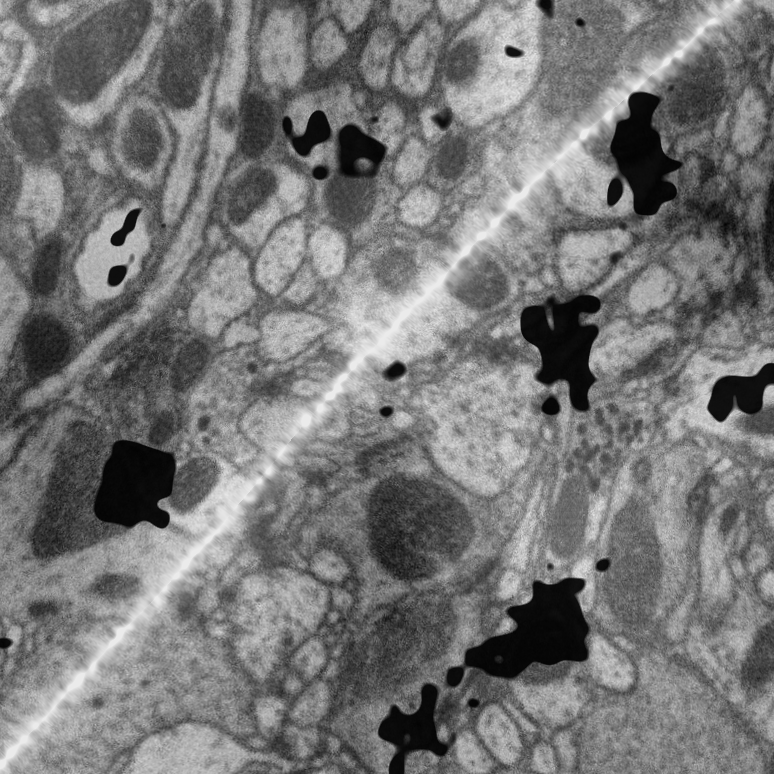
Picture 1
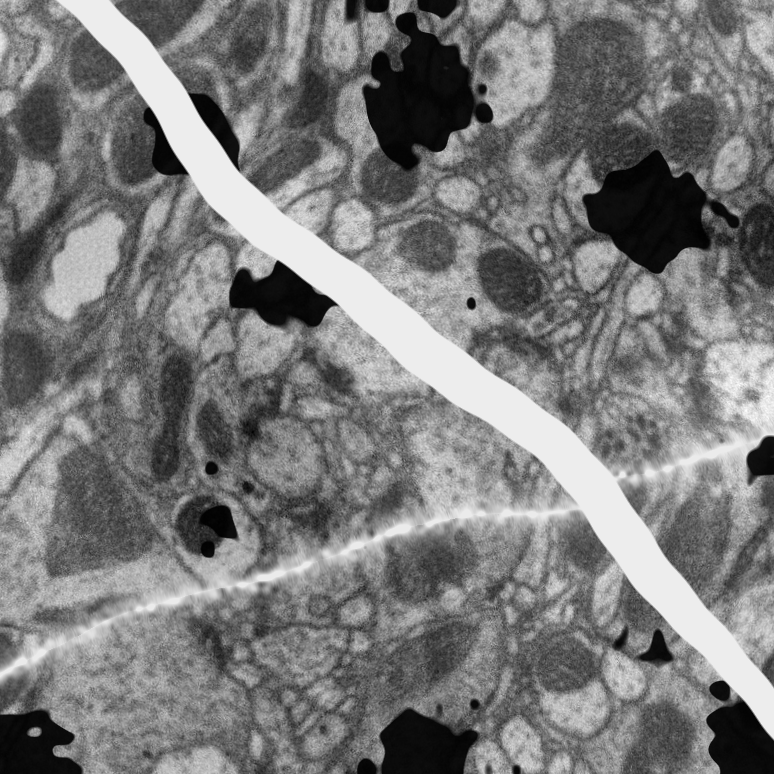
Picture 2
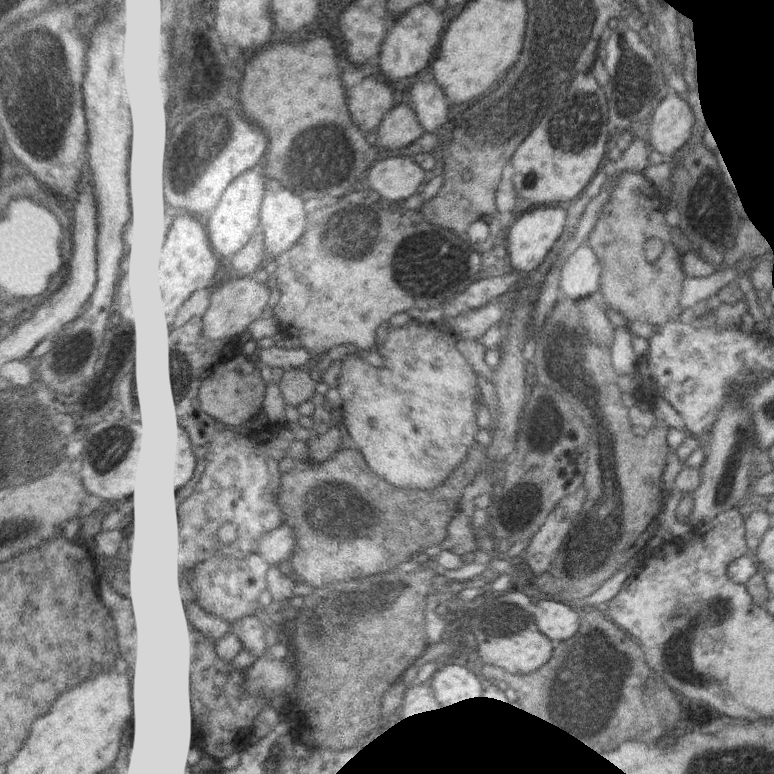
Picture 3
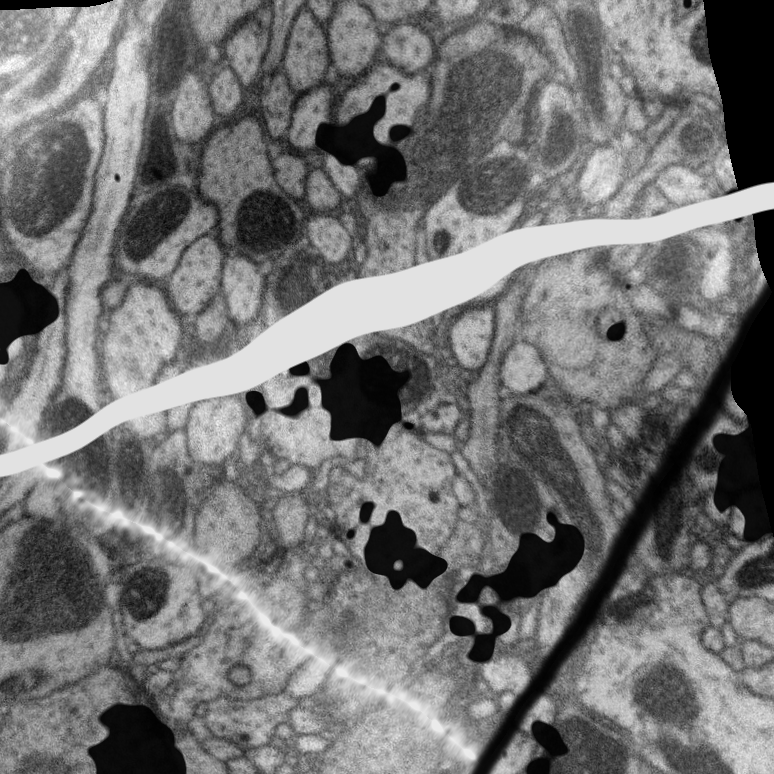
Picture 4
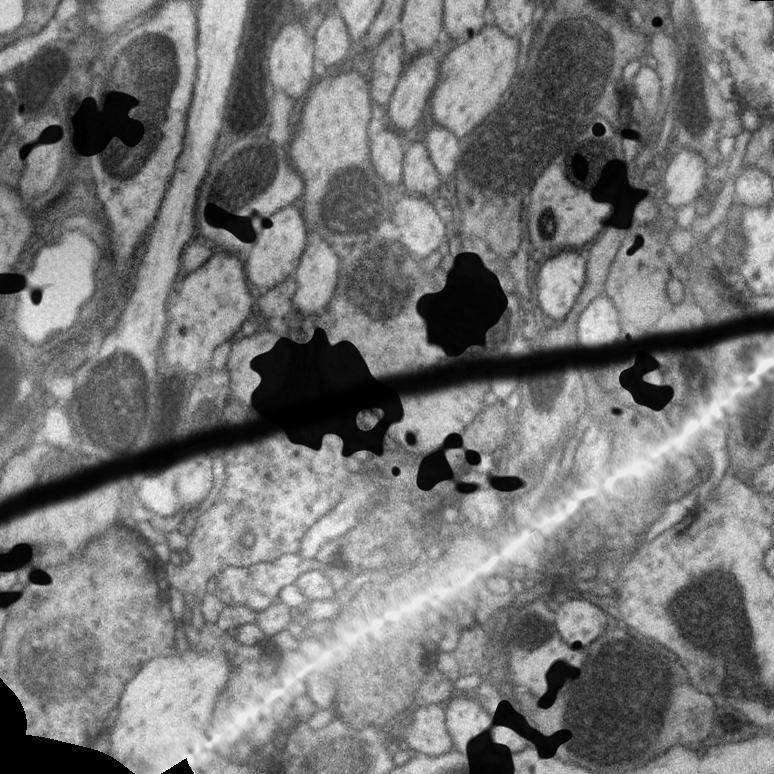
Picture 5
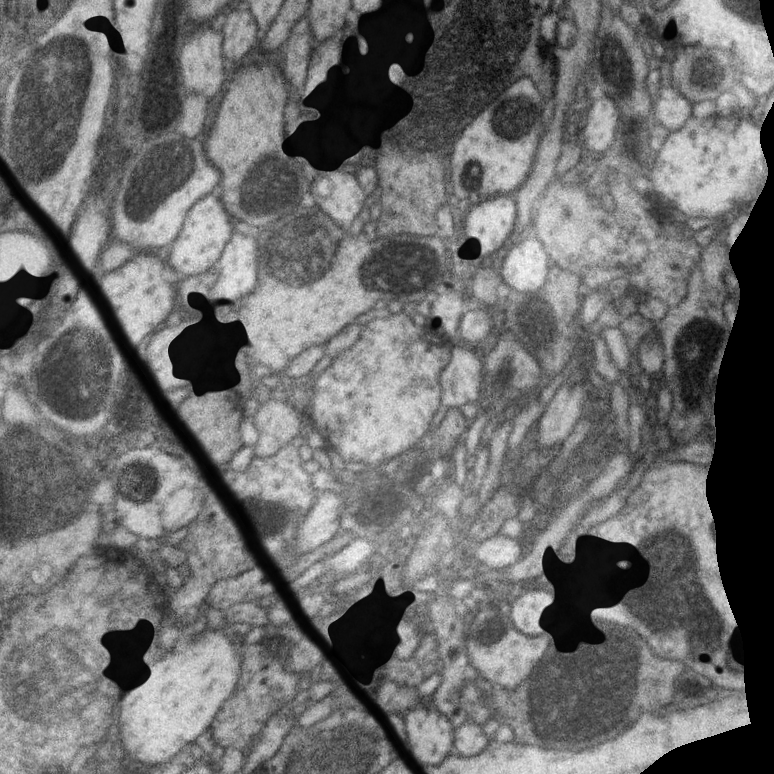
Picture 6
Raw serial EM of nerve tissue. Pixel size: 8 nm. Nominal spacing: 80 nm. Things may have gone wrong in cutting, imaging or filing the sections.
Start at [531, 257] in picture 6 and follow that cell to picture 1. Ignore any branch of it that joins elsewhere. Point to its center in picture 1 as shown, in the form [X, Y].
[655, 288]

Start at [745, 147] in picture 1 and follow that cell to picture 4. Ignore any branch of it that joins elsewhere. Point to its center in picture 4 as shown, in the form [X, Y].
[603, 174]

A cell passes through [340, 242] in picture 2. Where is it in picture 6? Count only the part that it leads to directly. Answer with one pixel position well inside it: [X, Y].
[239, 265]

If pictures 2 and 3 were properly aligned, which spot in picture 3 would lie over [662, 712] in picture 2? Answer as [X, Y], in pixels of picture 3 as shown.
[595, 653]

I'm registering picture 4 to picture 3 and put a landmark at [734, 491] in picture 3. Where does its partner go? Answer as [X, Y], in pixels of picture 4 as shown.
[681, 560]

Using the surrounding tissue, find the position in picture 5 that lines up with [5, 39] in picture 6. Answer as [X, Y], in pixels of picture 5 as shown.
[94, 30]

